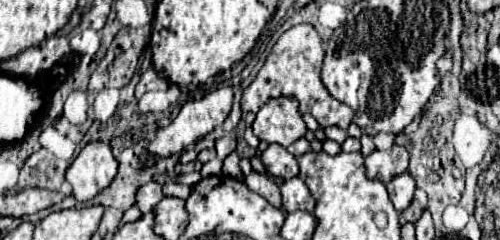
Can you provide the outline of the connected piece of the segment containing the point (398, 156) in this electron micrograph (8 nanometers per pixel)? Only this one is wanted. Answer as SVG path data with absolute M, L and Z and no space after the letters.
M394 144L390 150L374 150L366 156L366 174L368 178L390 182L396 174L408 170L408 150L400 144Z

